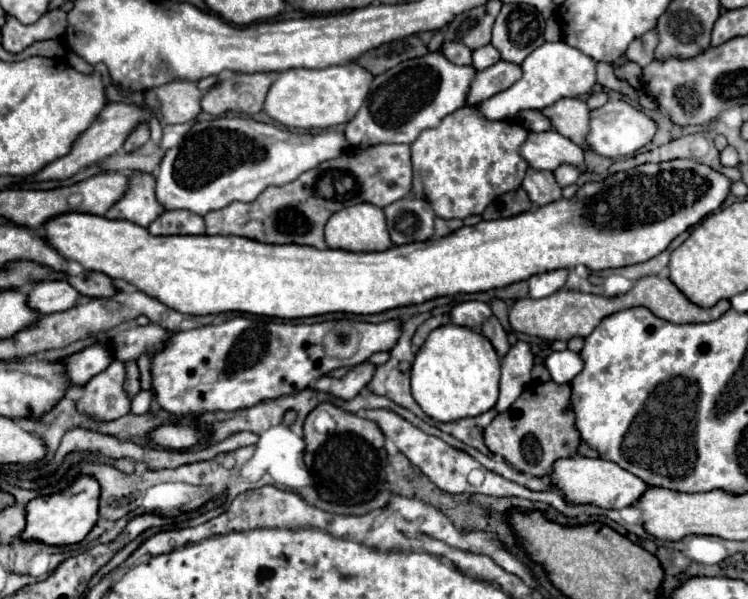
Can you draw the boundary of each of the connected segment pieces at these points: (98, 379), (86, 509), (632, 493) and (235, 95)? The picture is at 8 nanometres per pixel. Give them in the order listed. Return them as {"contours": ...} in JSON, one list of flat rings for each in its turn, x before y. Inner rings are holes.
{"contours":[[[114,360,104,372,94,376,84,386,84,396,78,398,80,410,98,420,116,420,130,412,130,396,124,388,126,364]],[[80,474,66,490,48,496,38,496,28,502,26,528,22,532,22,538,36,538,48,544,76,544,84,540,92,526,98,522,98,500,100,500,98,480,94,476]],[[574,456,564,458,554,464,552,470,552,484,558,490,564,490,568,502,582,502,582,504,596,504,600,508,626,508,636,504,642,494,650,488,642,478,634,476,632,472,620,468,612,460,604,458,586,458,586,456]],[[272,72,256,74,234,74,218,82,218,88,210,88,202,98,202,110,214,116,226,112,256,114,264,106,270,84,274,82]]]}

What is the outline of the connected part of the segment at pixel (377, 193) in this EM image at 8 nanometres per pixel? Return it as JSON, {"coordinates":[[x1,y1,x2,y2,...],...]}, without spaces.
{"coordinates":[[376,144,344,152,332,162,322,162,318,168,304,172,298,180,282,188,266,188,254,202,232,202,226,208,208,212,206,234,242,236,266,244,308,244,326,248,324,224,332,214,360,202,370,202,384,208,412,190,412,162,408,144]]}

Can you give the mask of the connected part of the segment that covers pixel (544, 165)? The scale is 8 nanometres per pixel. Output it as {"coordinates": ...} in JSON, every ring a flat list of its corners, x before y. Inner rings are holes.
{"coordinates":[[530,132,518,154,536,170,556,170,560,164,574,164,584,172,584,150,558,132]]}

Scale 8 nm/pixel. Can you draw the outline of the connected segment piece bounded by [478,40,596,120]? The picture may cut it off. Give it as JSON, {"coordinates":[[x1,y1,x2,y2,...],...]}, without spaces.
{"coordinates":[[544,42,522,62,522,78,510,88,494,94,492,98,480,104,480,112,488,120,512,120,520,110,542,110,552,102,570,96,582,96,592,90,596,84,596,66,594,60,582,54,580,50,568,46,566,42]]}

